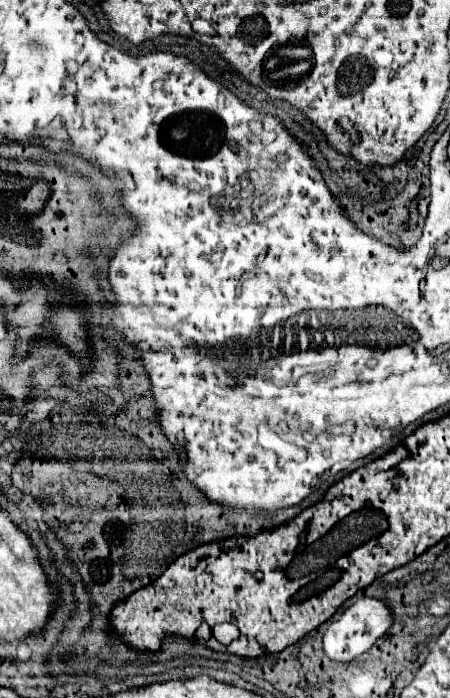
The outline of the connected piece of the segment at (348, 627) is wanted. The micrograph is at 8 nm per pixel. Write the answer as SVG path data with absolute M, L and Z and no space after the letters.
M363 596L353 606L349 606L341 614L339 620L335 620L335 622L329 624L329 628L323 634L323 652L331 660L335 660L335 662L349 664L357 656L369 652L371 646L389 632L391 624L393 624L393 616L391 616L389 608L385 606L385 602L377 600L377 598L371 598L371 596Z

